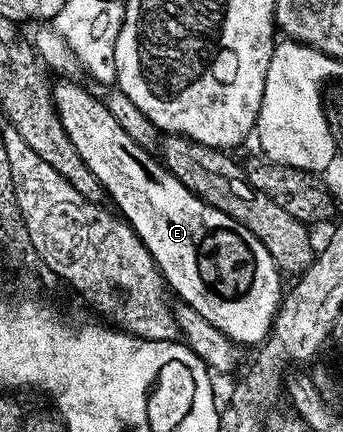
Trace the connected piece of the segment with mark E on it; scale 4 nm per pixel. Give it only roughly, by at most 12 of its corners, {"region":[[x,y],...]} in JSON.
{"region":[[72,79],[53,101],[168,291],[260,345],[283,276]]}

